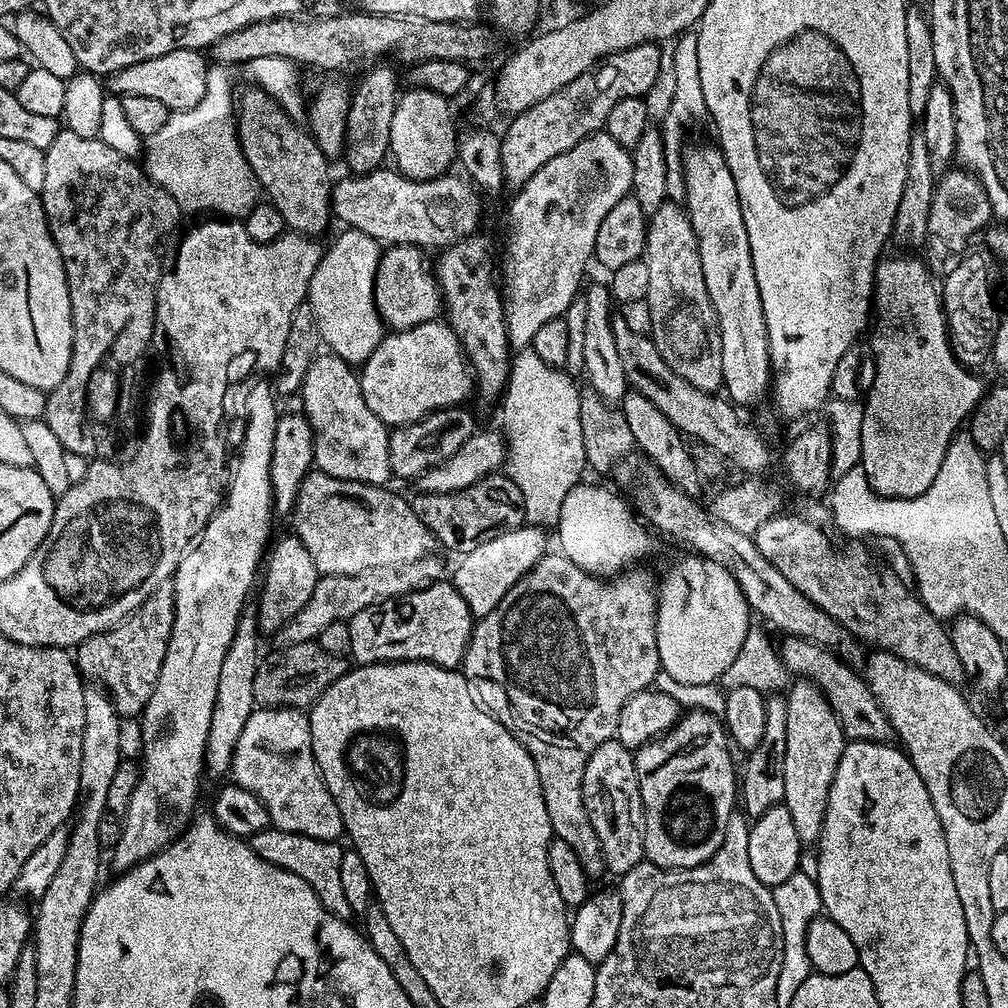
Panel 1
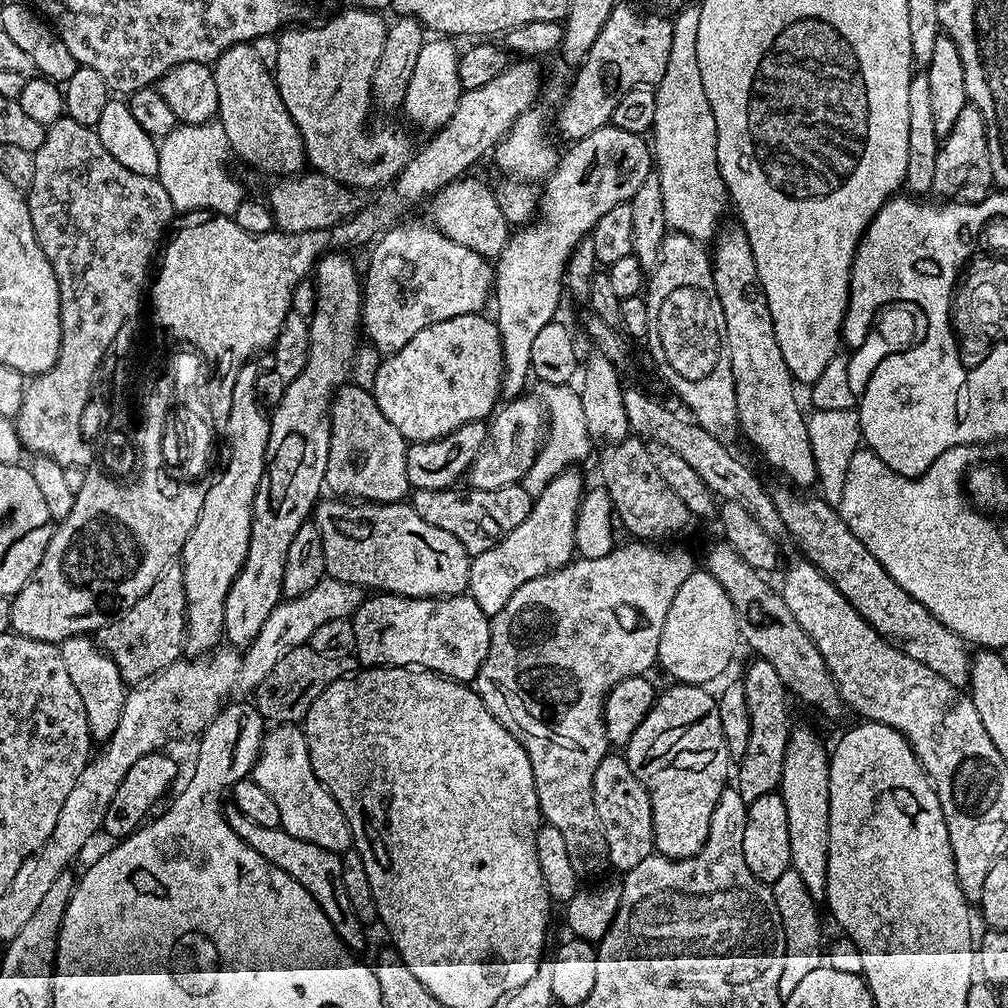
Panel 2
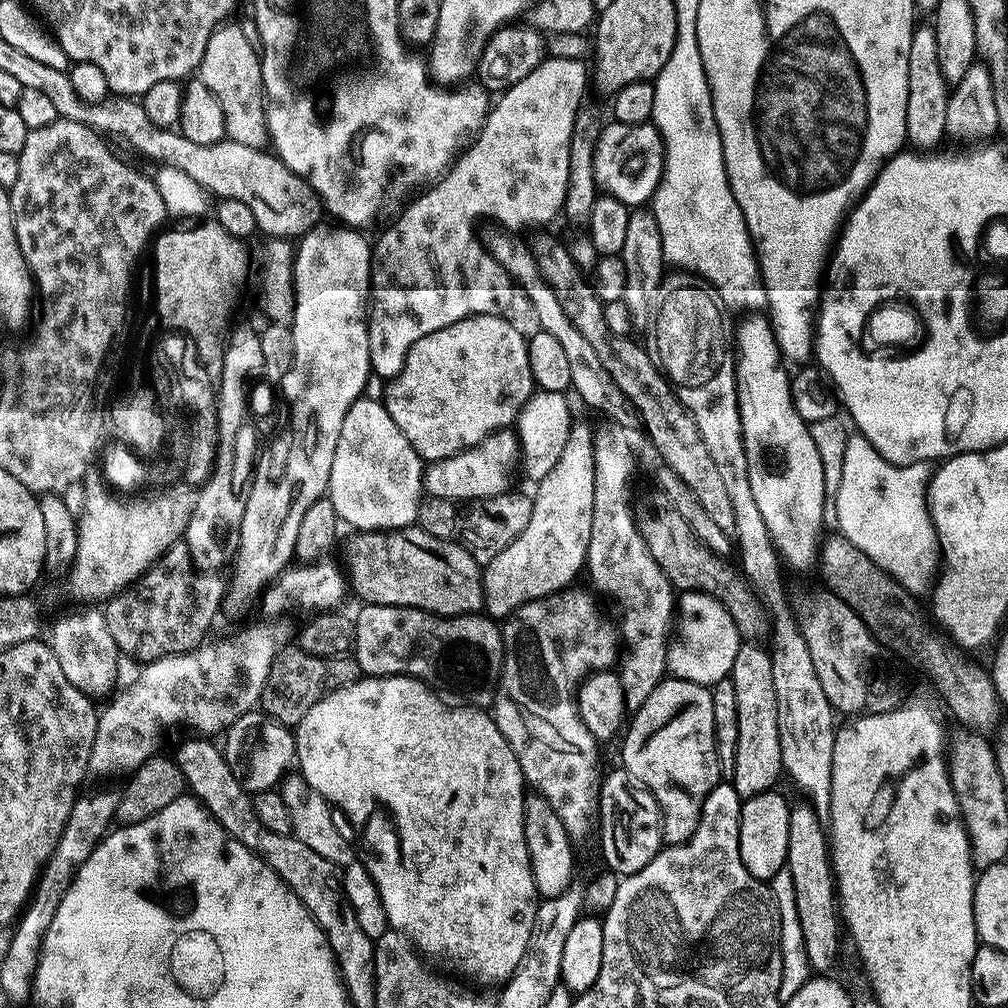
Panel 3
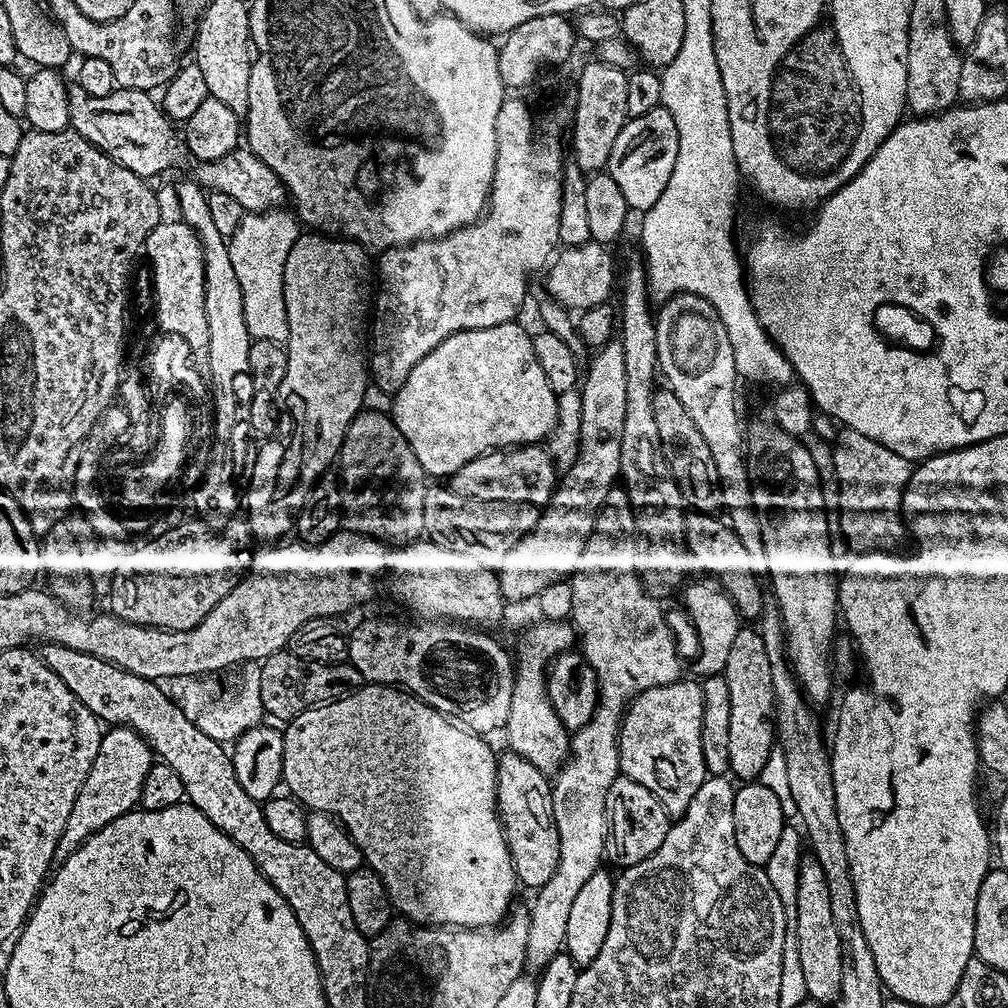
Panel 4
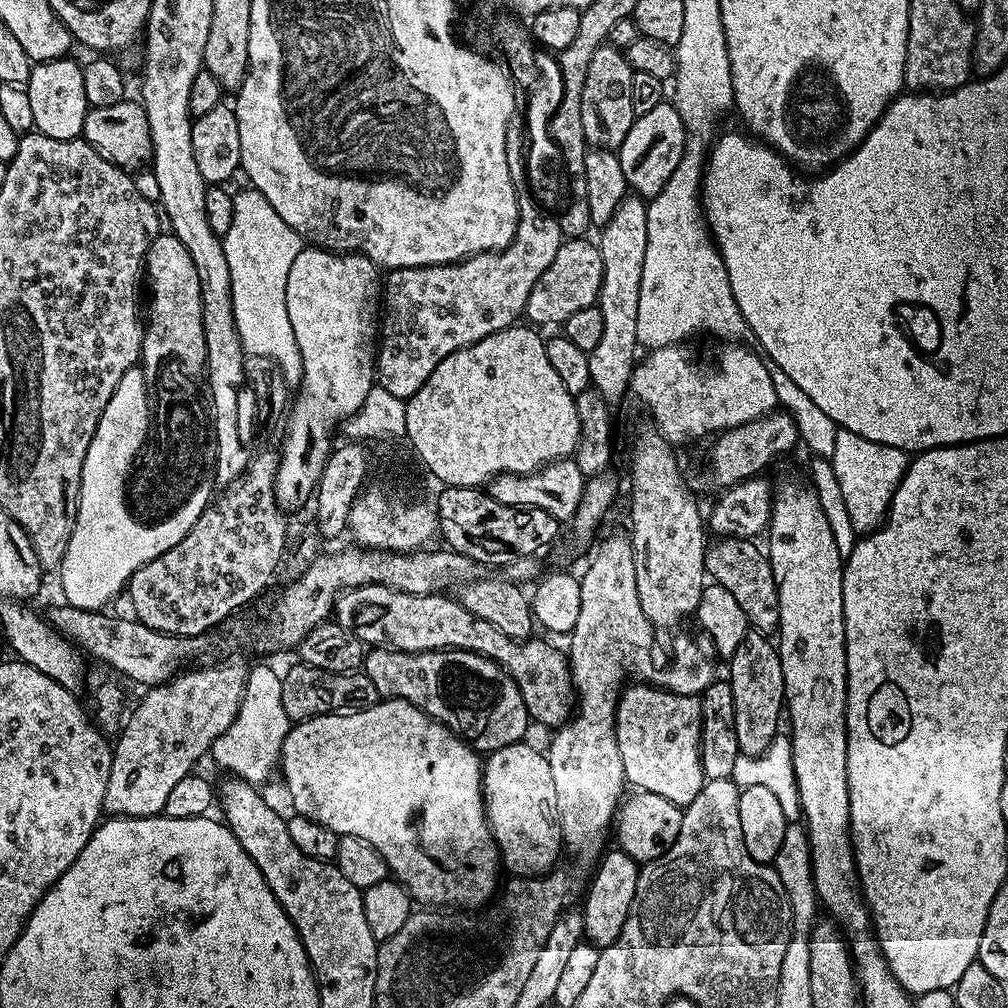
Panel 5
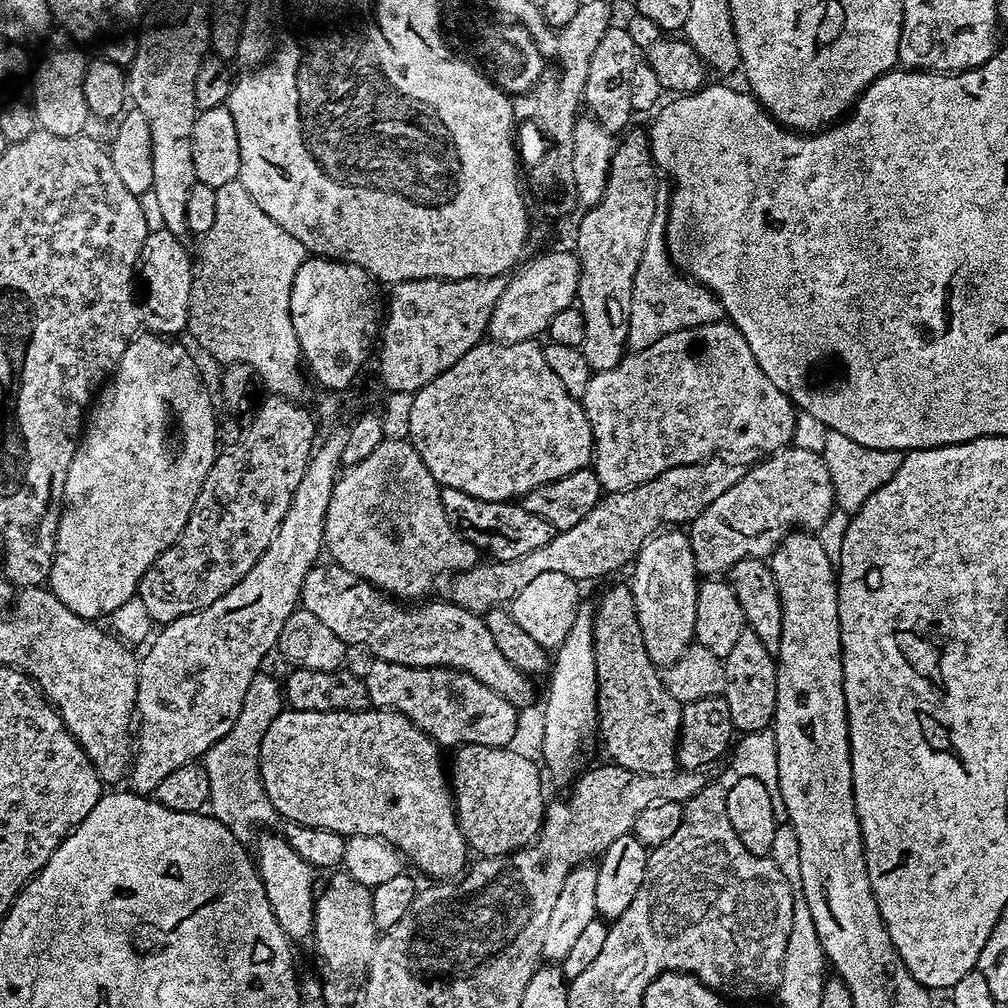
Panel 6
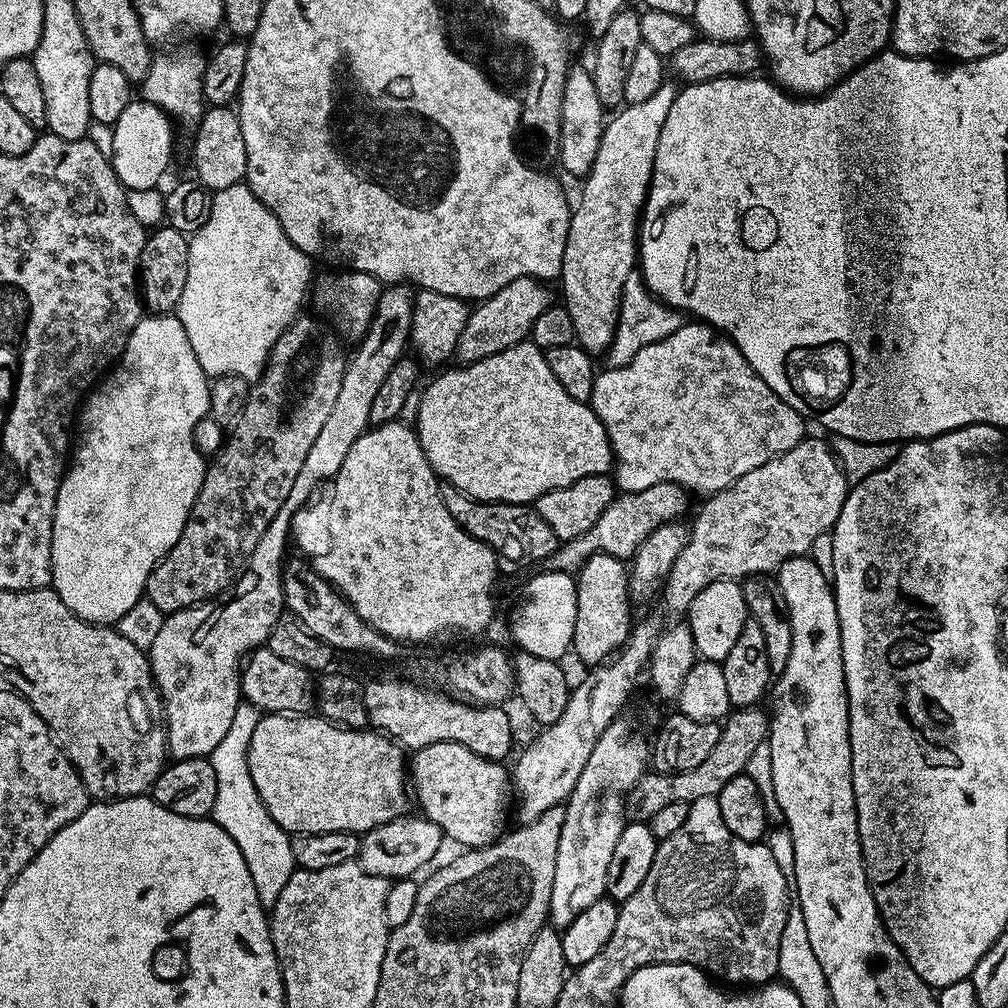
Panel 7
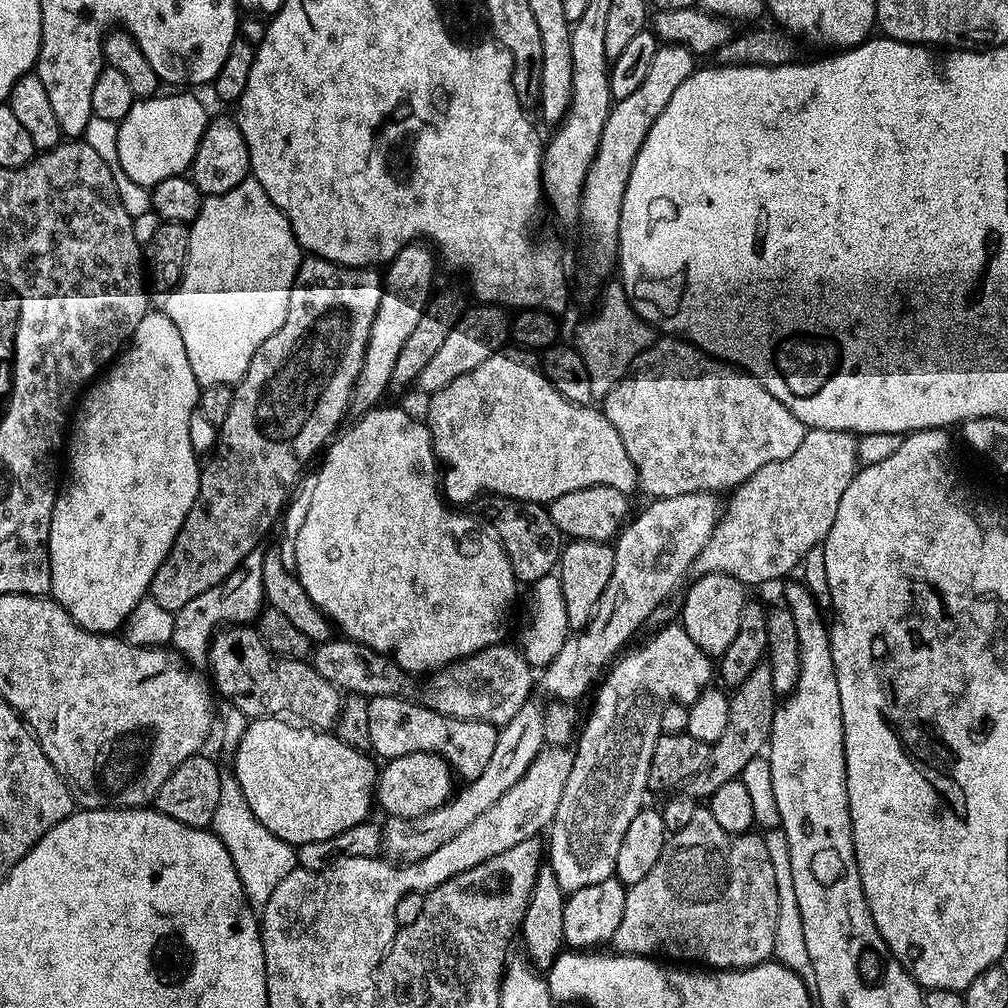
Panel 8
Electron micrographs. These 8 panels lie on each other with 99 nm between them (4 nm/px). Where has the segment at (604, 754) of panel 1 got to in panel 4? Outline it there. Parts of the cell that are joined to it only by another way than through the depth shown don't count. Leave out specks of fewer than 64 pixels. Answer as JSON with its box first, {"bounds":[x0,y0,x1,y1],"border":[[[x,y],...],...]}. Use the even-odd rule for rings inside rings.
{"bounds":[604,774,670,870],"border":[[[623,774],[617,776],[606,794],[606,810],[608,815],[608,837],[604,843],[604,855],[607,863],[617,864],[623,870],[650,858],[658,846],[662,846],[662,838],[666,838],[670,827],[668,811],[658,802],[658,798],[646,786],[634,782]]]}

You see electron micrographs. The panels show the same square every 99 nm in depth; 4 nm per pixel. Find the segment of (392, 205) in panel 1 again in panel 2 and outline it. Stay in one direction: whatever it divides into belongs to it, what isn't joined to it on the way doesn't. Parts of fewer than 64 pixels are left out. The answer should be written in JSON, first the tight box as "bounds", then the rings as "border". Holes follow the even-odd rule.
{"bounds":[266,170,510,258],"border":[[[315,170],[280,178],[273,184],[276,185],[266,195],[266,203],[272,211],[275,227],[281,232],[313,232],[332,228],[358,211],[357,193],[353,189]],[[468,174],[450,182],[427,201],[428,212],[432,215],[430,223],[433,228],[446,234],[446,238],[466,246],[466,250],[474,250],[482,258],[495,258],[506,246],[510,225],[502,210],[498,210],[495,191],[474,177]]]}

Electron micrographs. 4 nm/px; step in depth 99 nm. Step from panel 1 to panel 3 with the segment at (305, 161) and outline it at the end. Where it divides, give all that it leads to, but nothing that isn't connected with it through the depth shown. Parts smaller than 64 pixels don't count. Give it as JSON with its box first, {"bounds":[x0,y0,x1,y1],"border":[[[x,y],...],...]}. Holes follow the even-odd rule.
{"bounds":[198,22,270,149],"border":[[[225,22],[212,32],[210,42],[206,42],[206,54],[202,54],[198,78],[208,87],[210,94],[218,98],[218,106],[222,106],[226,122],[225,137],[234,142],[242,142],[242,146],[267,149],[270,141],[268,126],[264,122],[264,83],[260,53],[253,37],[248,37],[238,25],[232,23]]]}

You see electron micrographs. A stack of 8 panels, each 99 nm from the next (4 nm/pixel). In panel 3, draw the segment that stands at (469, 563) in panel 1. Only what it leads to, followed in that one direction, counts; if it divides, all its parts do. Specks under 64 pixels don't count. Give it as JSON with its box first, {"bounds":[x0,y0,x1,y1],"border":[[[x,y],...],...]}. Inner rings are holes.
{"bounds":[483,423,594,618],"border":[[[573,423],[558,462],[535,485],[530,522],[506,550],[483,565],[483,611],[487,615],[507,618],[526,602],[565,591],[579,572],[581,575],[588,559],[590,518],[594,518],[593,431],[591,423]]]}

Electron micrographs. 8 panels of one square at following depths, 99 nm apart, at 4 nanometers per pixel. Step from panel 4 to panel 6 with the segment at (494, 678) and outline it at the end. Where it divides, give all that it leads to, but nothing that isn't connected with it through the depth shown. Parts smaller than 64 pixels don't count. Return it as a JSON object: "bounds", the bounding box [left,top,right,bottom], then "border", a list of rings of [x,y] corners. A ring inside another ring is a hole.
{"bounds":[362,659,518,748],"border":[[[373,659],[362,679],[373,709],[386,708],[410,718],[441,746],[477,744],[507,748],[516,736],[518,709],[470,673],[457,668],[415,668]]]}

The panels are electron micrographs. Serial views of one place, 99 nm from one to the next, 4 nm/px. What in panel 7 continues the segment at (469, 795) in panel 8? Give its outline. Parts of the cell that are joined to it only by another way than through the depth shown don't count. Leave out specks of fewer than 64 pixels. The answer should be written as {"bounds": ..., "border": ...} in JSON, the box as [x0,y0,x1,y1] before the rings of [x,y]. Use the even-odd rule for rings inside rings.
{"bounds":[358,814,442,882],"border":[[[405,814],[360,836],[360,855],[358,863],[375,876],[386,878],[390,882],[415,877],[419,868],[427,869],[432,859],[440,852],[442,833],[433,820],[423,815]]]}

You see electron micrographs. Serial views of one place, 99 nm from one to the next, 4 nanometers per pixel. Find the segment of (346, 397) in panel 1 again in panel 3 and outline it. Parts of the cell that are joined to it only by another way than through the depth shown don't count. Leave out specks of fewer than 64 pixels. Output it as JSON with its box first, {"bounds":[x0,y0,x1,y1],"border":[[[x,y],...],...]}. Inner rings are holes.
{"bounds":[326,395,425,532],"border":[[[363,395],[346,410],[326,497],[333,503],[339,523],[349,524],[349,529],[390,532],[393,528],[410,528],[417,523],[425,495],[425,467],[425,461],[410,446],[406,434],[398,430],[398,422],[390,418],[386,406]]]}

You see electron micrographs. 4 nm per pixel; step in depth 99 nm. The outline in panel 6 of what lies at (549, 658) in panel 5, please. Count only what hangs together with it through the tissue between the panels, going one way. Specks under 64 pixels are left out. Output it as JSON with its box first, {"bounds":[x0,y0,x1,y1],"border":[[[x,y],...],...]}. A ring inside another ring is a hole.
{"bounds":[300,562,536,710],"border":[[[317,562],[304,575],[300,587],[300,604],[318,618],[318,622],[325,624],[329,630],[334,630],[338,638],[349,646],[357,644],[360,648],[369,648],[375,659],[386,662],[398,662],[402,666],[415,668],[457,668],[470,673],[474,678],[492,690],[506,697],[517,709],[524,710],[536,700],[536,688],[532,685],[533,677],[514,666],[514,662],[494,642],[494,634],[486,626],[483,615],[476,615],[462,606],[436,600],[433,604],[420,602],[417,608],[407,608],[407,603],[397,602],[391,595],[385,594],[376,585],[360,577],[350,574],[335,562]]]}

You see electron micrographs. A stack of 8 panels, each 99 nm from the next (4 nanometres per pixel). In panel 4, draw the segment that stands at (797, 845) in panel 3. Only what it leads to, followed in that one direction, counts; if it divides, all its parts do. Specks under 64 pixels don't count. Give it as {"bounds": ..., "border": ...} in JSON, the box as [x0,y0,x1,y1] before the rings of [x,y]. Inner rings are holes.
{"bounds":[794,854,842,1006],"border":[[[812,854],[800,857],[794,931],[798,942],[798,962],[802,966],[802,975],[806,977],[808,999],[820,1006],[835,1005],[839,1001],[842,986],[842,942],[838,942],[838,926],[834,926],[830,911],[826,877]]]}

